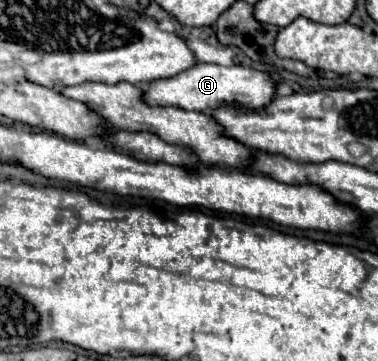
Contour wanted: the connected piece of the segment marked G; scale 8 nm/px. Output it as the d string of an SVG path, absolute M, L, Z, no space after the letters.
M196 64L174 78L150 82L150 90L144 94L150 106L178 106L184 110L220 108L222 104L238 104L240 108L264 108L276 98L276 82L270 72L260 72L250 66L220 66L220 64Z

